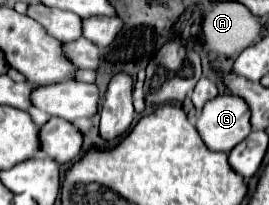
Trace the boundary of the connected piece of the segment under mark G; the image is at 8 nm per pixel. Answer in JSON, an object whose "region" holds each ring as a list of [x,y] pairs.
{"region":[[[218,95],[196,117],[196,129],[210,151],[228,153],[250,135],[250,109],[238,95]]]}

